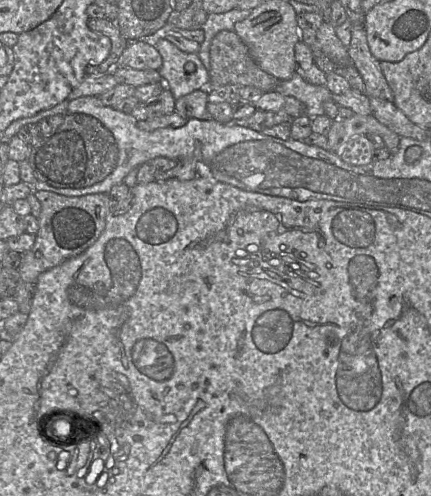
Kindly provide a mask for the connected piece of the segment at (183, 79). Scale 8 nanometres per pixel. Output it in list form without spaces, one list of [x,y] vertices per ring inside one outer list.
[[[165,38],[157,40],[155,47],[163,60],[159,70],[162,81],[175,100],[209,87],[209,72],[197,54],[185,53]]]

